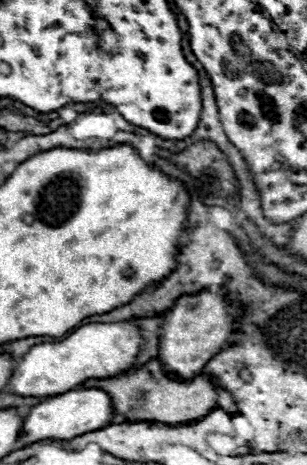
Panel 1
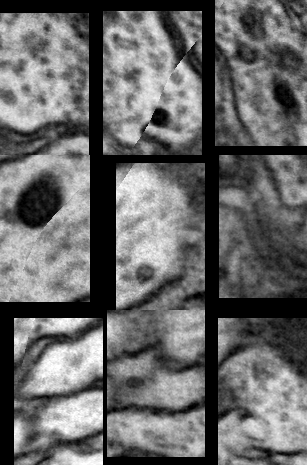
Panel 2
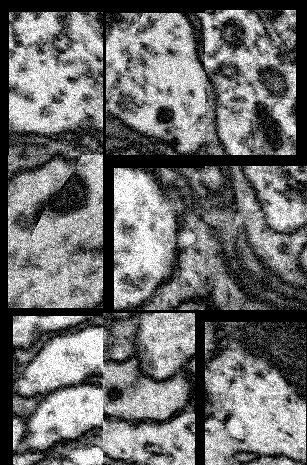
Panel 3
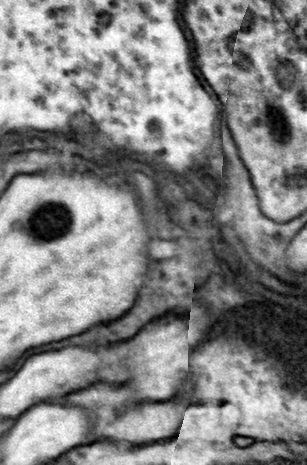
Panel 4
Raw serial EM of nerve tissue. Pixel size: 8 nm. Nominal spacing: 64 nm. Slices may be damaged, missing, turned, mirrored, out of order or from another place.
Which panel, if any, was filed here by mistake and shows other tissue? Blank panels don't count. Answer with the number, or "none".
none

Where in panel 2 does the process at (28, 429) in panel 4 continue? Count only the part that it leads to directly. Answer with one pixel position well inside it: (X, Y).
(67, 419)

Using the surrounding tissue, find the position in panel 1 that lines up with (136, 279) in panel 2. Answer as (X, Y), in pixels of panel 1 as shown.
(119, 279)

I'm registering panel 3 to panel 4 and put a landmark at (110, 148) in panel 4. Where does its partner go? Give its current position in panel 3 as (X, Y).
(120, 138)

